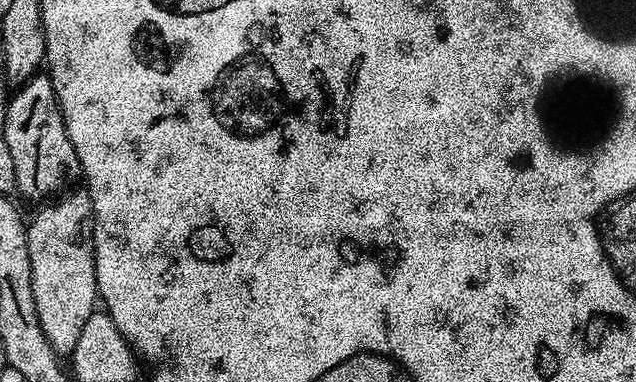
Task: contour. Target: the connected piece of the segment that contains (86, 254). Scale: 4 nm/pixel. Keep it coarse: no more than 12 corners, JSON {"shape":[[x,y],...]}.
{"shape":[[91,198],[29,218],[37,320],[60,356],[100,301]]}

